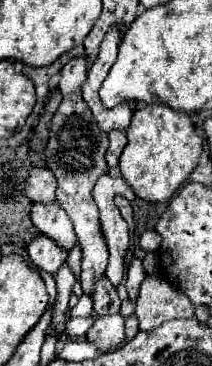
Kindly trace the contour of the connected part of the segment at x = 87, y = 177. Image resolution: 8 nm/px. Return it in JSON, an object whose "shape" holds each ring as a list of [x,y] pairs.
{"shape":[[[85,56],[69,60],[61,70],[59,90],[63,94],[63,100],[51,122],[51,132],[45,146],[45,160],[57,178],[57,202],[67,212],[67,216],[71,218],[75,226],[77,244],[81,246],[81,254],[83,254],[81,256],[81,284],[83,284],[83,292],[91,294],[93,284],[105,274],[107,258],[109,258],[107,242],[101,232],[97,204],[93,200],[95,182],[99,180],[99,176],[109,172],[109,166],[105,160],[105,152],[109,150],[109,136],[103,130],[99,130],[89,106],[85,104],[81,96],[81,86],[87,80],[87,72],[89,72],[89,60]]]}

